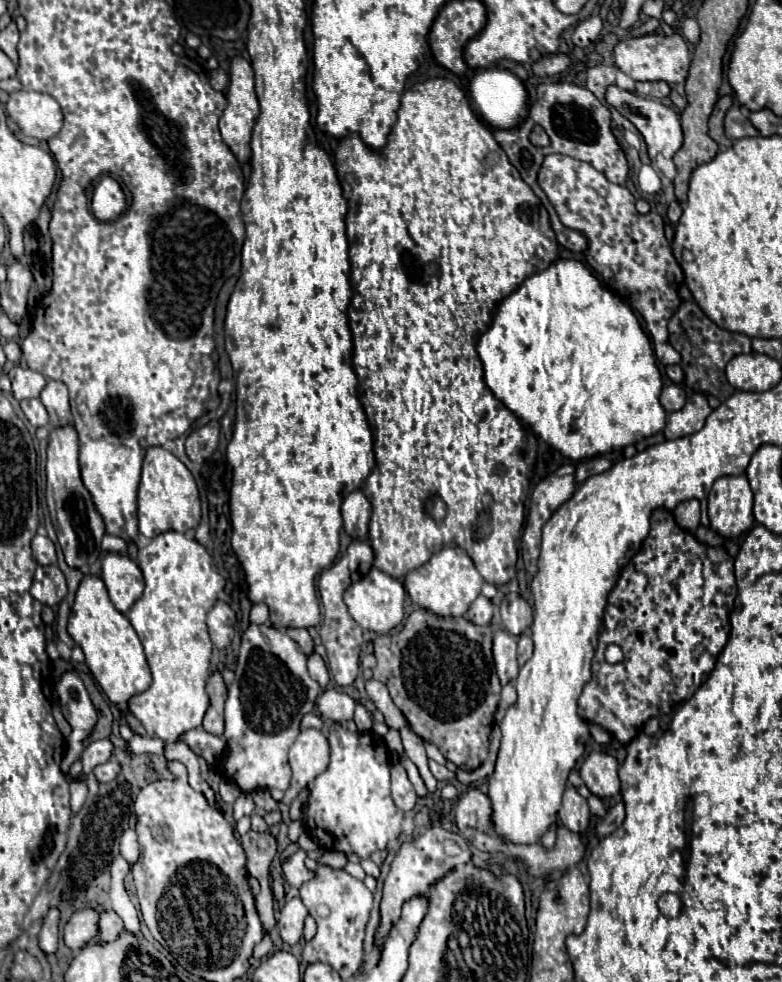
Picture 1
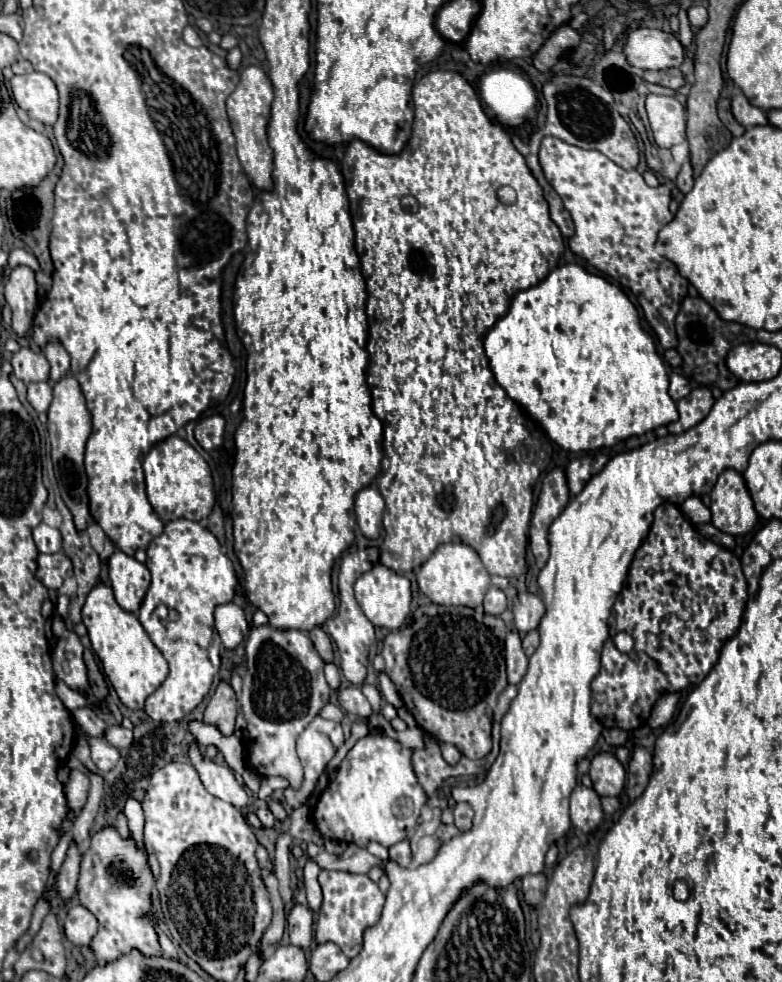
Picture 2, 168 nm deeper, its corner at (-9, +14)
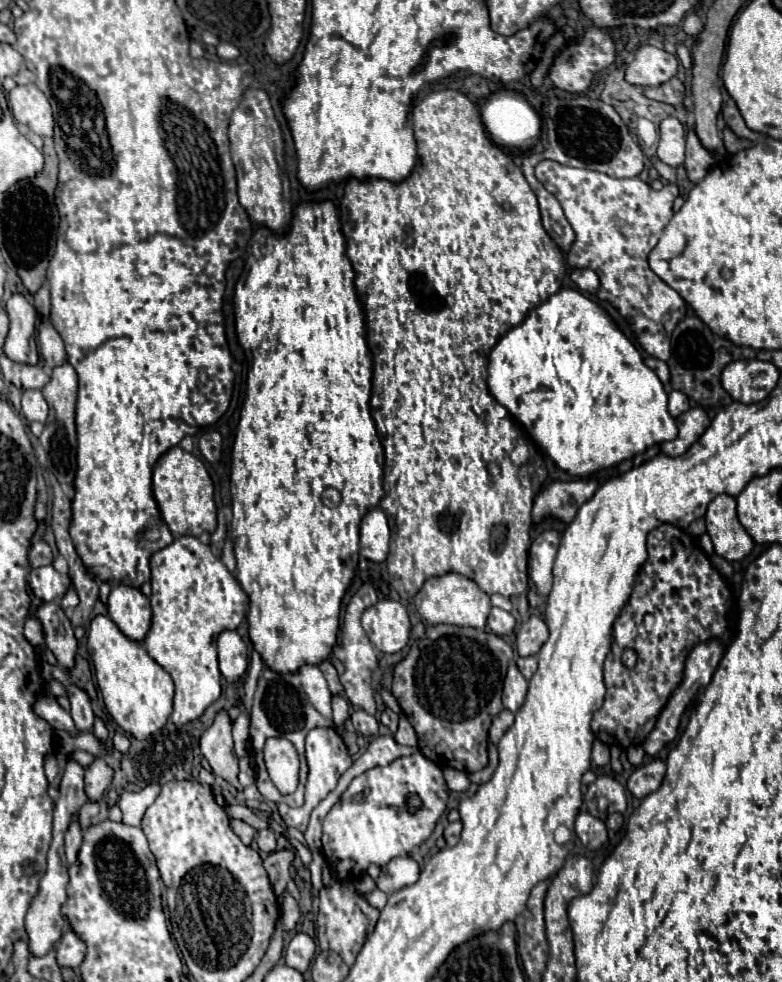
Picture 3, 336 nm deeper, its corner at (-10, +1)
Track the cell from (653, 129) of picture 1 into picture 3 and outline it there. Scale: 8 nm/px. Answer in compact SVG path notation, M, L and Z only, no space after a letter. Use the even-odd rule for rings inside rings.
M671 115L661 121L659 131L661 139L657 147L657 157L671 167L679 167L685 155L685 127L677 117Z

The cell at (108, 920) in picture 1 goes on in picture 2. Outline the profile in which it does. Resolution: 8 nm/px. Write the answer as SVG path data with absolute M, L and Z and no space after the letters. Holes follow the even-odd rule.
M104 826L90 838L90 848L82 856L78 900L98 920L98 934L92 938L90 948L100 966L118 960L130 950L138 950L146 956L162 956L158 942L158 918L154 916L152 904L154 876L148 866L148 854L136 846L134 838L122 838L116 826Z

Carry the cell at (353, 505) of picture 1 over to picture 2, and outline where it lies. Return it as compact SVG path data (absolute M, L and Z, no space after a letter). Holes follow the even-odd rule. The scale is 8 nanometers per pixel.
M368 486L358 492L356 496L356 520L358 528L366 538L378 538L382 528L382 514L384 514L384 498L374 486Z

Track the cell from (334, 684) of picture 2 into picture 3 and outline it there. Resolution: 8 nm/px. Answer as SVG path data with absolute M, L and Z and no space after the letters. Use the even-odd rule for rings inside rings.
M335 695L333 697L333 725L337 727L337 729L341 729L343 727L343 721L349 717L349 703L343 699L343 697L339 697L339 695Z

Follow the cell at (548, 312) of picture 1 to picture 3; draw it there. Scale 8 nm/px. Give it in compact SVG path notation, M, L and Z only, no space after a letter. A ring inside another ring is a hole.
M561 289L555 295L551 295L547 301L543 301L541 305L537 305L535 309L531 309L527 313L527 317L523 319L521 325L513 327L511 331L507 331L499 343L491 349L489 355L489 379L487 379L489 391L491 395L503 405L507 407L507 411L531 433L531 437L535 439L535 443L557 463L559 469L577 475L577 477L585 477L591 475L599 469L611 467L621 463L623 459L633 457L635 453L645 451L647 447L655 445L655 443L663 443L663 441L671 441L677 437L677 425L675 419L671 417L671 413L667 411L667 393L659 381L659 377L655 375L655 371L651 371L645 363L641 353L637 351L637 347L625 337L625 333L617 327L617 323L607 315L605 309L601 309L595 301L587 299L585 295L581 295L575 289Z

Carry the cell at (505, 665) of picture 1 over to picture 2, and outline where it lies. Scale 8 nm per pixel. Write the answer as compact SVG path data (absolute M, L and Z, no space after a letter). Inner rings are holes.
M510 630L506 636L506 672L508 672L508 682L518 684L528 668L528 658L522 652L522 642L520 634L516 630Z

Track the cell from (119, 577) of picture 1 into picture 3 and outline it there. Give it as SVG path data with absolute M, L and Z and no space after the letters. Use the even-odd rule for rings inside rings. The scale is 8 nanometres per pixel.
M115 583L111 587L107 607L113 623L129 639L135 641L145 639L151 625L151 605L149 605L149 597L143 595L141 589L125 583Z

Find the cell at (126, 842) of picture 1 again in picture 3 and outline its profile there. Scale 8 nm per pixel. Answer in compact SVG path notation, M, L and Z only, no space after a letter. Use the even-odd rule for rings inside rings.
M145 787L139 793L127 793L119 797L119 807L123 811L123 823L129 827L139 827L145 815L145 809L155 801L159 787Z

